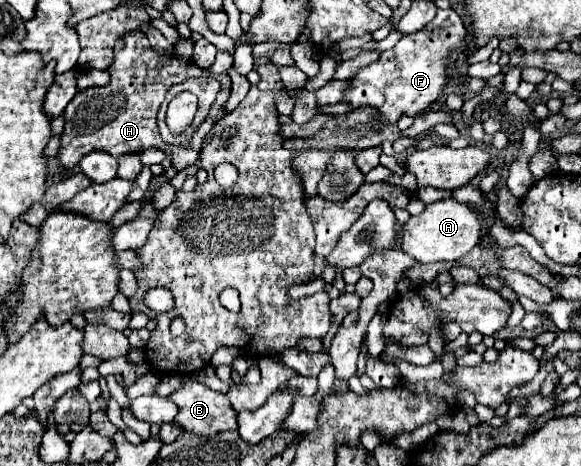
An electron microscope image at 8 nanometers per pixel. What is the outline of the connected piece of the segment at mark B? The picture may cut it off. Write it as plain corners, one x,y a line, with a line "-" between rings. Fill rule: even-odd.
187,375
187,377
183,379
181,389
175,391
175,393
171,393
169,399
175,401
175,405
179,405
179,413
177,413
177,417
175,417
175,423
177,423
185,433
211,437
211,435
217,435
217,433
221,433
221,431
237,431
237,413
231,409
227,395
211,391
211,389
205,387
203,383
197,383
191,375

